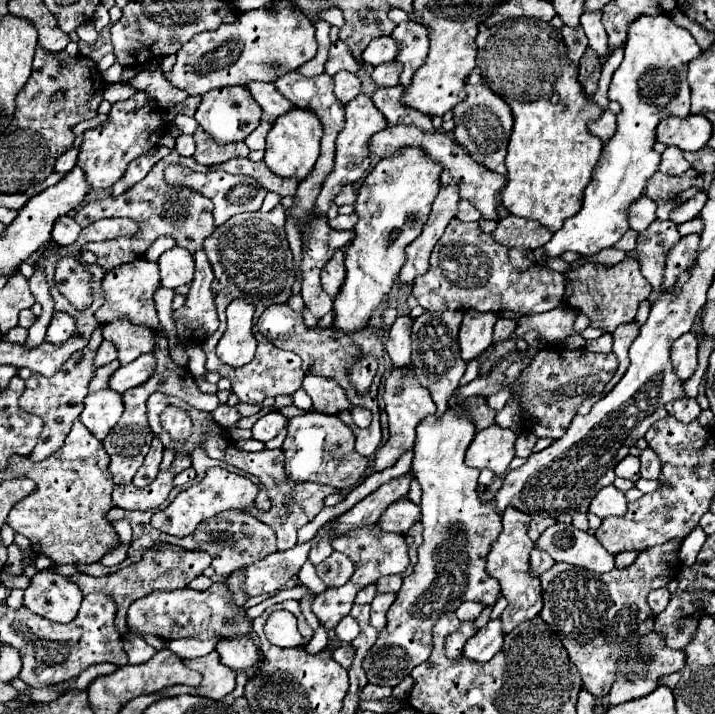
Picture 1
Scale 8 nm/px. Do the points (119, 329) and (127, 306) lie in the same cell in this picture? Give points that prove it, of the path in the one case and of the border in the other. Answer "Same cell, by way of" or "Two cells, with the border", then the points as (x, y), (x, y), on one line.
Two cells, with the border (103, 325), (114, 320), (126, 319), (128, 320), (128, 322), (131, 322), (132, 324), (144, 325), (150, 328), (150, 330), (155, 331)

